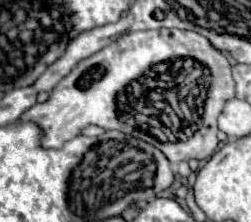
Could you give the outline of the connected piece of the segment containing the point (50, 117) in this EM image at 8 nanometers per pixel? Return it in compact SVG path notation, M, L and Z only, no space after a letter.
M157 28L157 30L141 30L131 32L121 38L117 38L111 46L105 46L97 54L81 60L69 76L65 76L55 90L51 92L49 100L43 104L35 104L29 112L21 116L25 122L35 122L43 130L43 148L61 148L67 140L75 138L85 126L95 124L107 130L121 130L127 134L135 134L135 126L121 122L119 110L117 110L117 94L121 94L139 74L145 74L151 66L171 60L171 58L195 58L201 64L205 64L211 70L213 84L211 84L211 114L203 114L199 134L189 136L185 142L155 142L155 146L169 158L169 162L177 164L181 160L207 160L215 150L219 148L217 140L217 118L221 114L221 108L227 100L235 98L235 82L231 78L231 64L225 58L225 54L207 42L197 32L191 30L179 30L179 28Z

